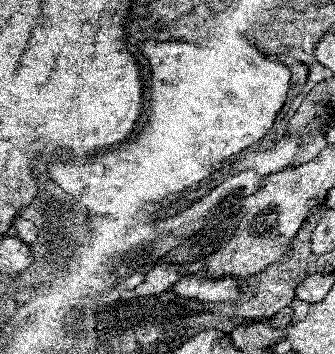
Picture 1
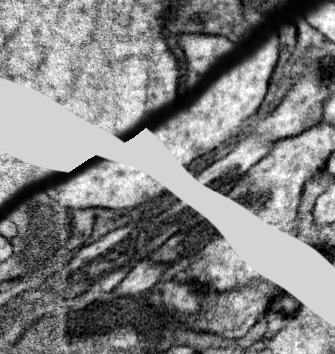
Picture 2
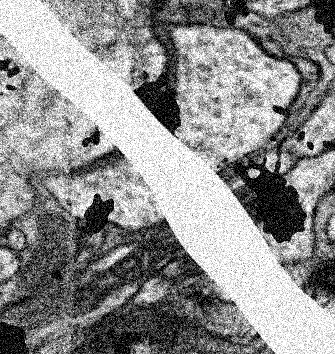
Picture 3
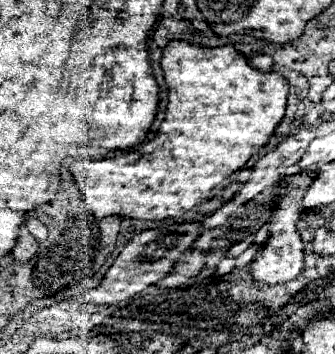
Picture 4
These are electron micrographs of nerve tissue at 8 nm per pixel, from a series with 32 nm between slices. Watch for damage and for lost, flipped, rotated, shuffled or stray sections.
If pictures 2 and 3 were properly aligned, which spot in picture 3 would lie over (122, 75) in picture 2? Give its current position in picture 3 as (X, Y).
(108, 59)

